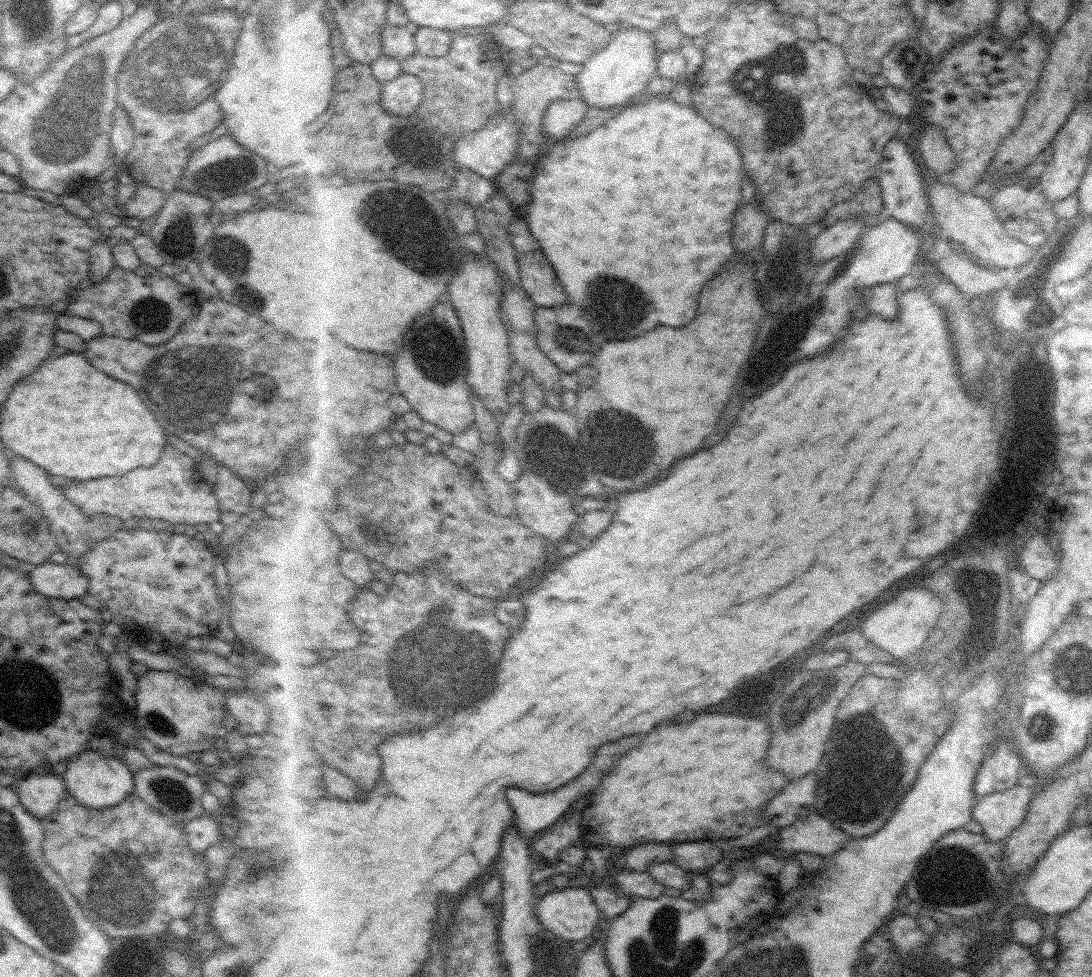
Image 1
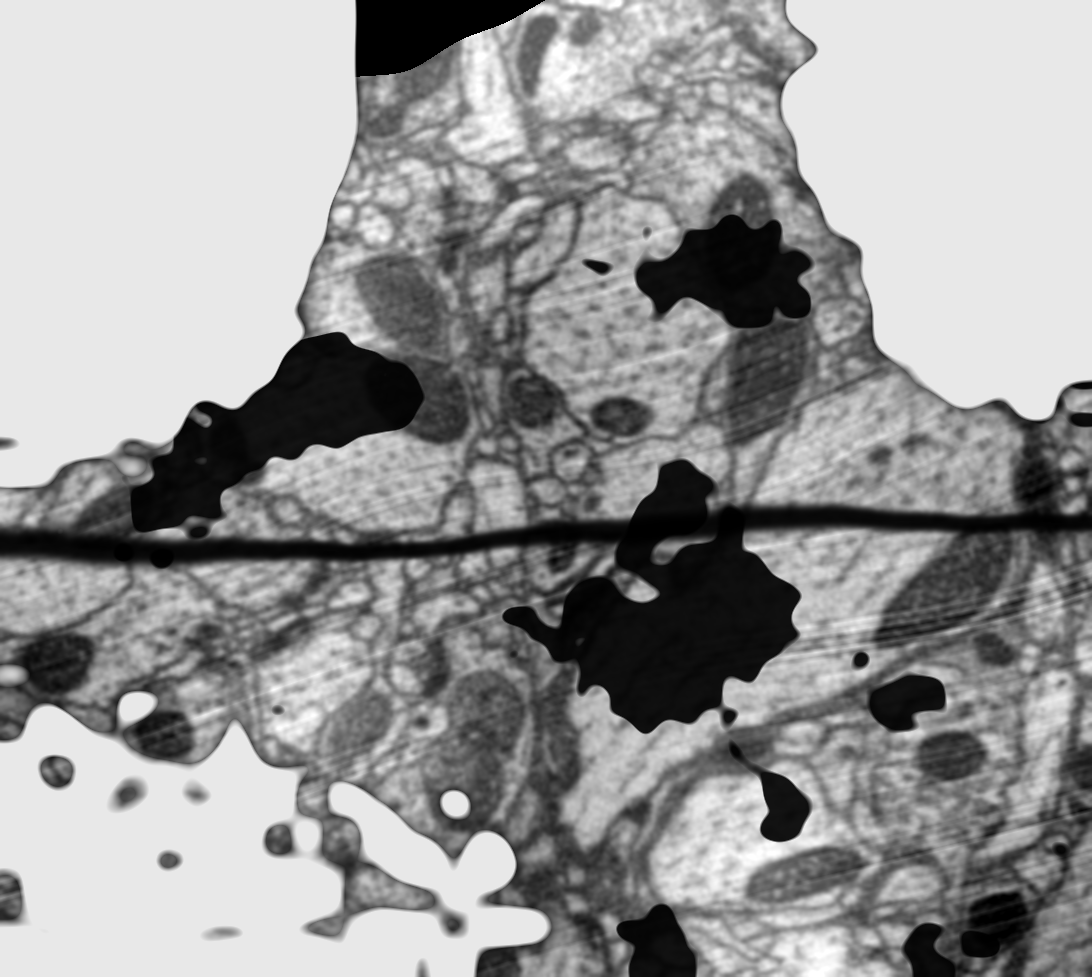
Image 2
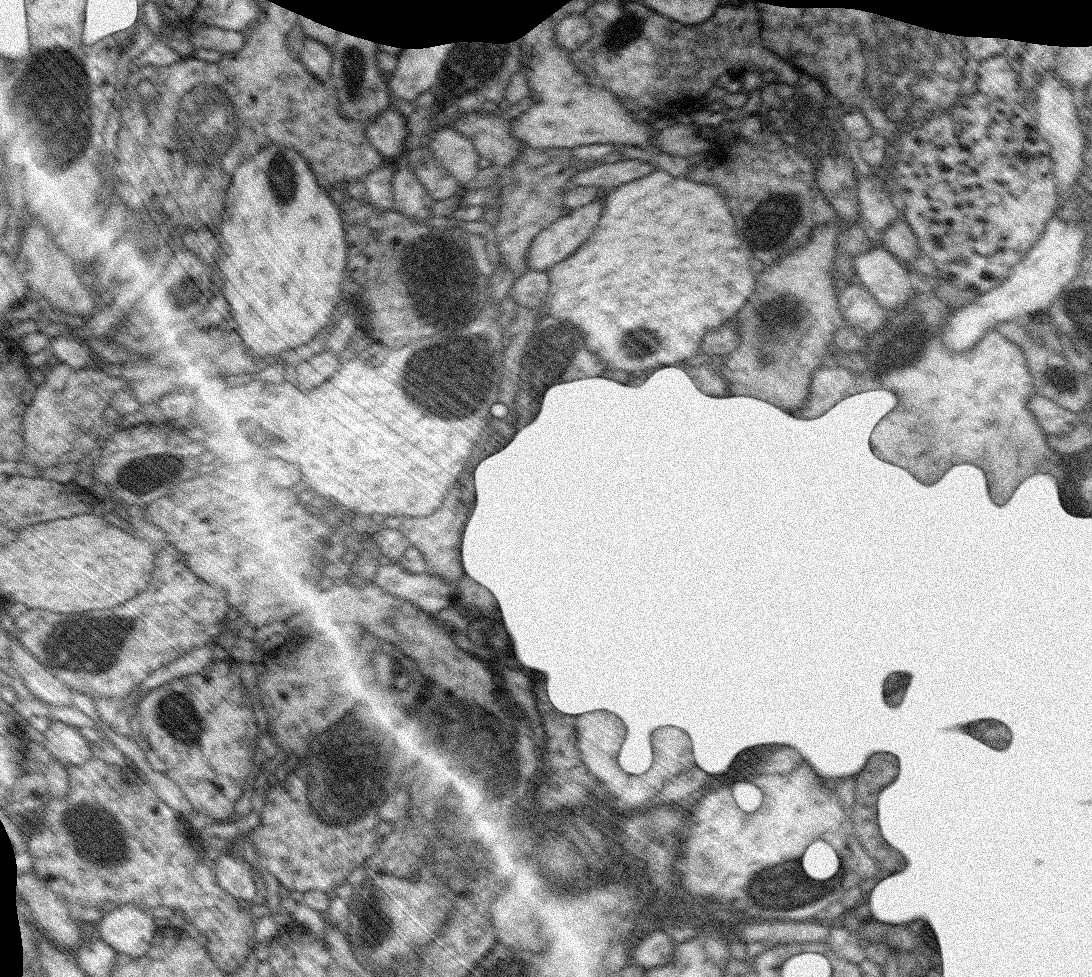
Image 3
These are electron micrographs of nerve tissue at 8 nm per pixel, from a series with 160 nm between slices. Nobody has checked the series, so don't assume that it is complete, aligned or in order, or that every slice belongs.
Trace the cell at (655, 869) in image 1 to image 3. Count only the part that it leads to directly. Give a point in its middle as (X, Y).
(655, 949)

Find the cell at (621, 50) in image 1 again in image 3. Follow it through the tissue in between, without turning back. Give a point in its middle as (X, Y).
(561, 240)

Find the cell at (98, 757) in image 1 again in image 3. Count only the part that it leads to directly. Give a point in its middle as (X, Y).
(130, 930)

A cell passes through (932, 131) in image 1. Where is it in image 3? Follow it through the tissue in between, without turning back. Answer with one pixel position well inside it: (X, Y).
(902, 241)

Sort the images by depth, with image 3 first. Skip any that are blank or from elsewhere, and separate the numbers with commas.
3, 2, 1

